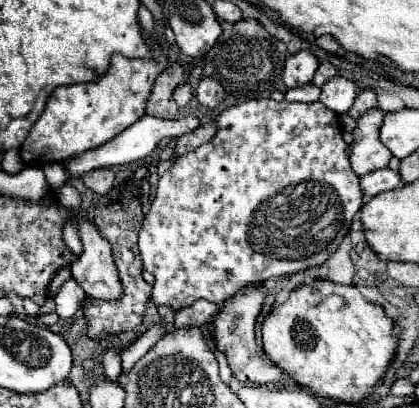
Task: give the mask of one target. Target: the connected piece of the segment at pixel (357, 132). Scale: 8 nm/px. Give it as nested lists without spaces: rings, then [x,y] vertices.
[[[370,109],[358,119],[358,125],[354,129],[354,143],[350,151],[350,163],[356,175],[366,175],[376,169],[388,167],[388,161],[392,153],[380,143],[378,131],[382,125],[384,113],[380,109]]]

